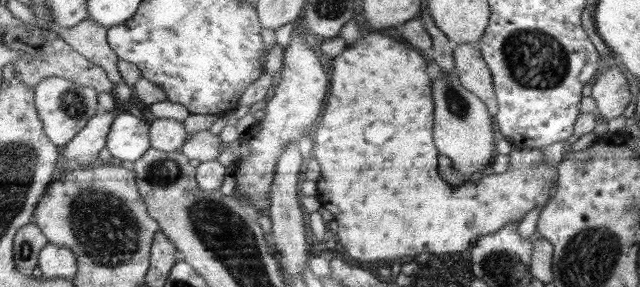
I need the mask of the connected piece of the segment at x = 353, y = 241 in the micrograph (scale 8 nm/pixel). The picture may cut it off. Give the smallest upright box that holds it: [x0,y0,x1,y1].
[315,32,557,261]

